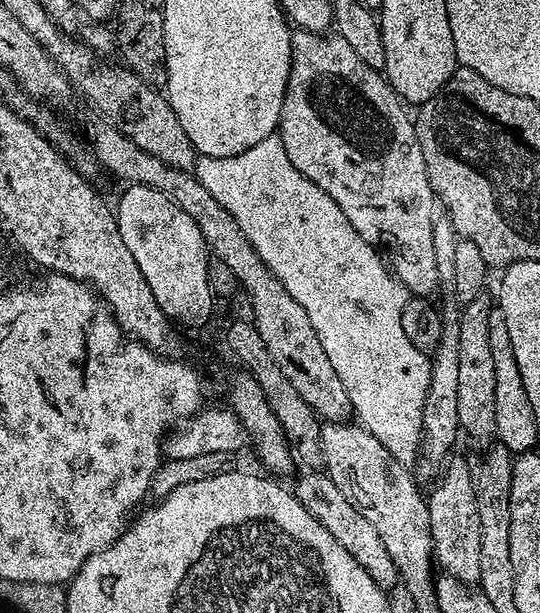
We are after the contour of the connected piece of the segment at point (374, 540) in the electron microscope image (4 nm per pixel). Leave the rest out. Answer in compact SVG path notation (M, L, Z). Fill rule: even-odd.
M307 470L302 474L304 476L293 484L295 497L299 499L301 506L305 506L309 514L319 519L321 526L325 526L325 530L329 530L329 534L337 538L337 543L345 546L349 554L353 554L353 558L373 579L386 582L390 576L398 577L397 566L393 566L393 558L389 558L389 550L385 550L385 542L381 542L377 529L365 519L365 514L361 514L361 510L357 510L357 506L353 506L353 502L349 502L349 498L345 498L345 494L341 494L341 490L337 490L326 471Z

